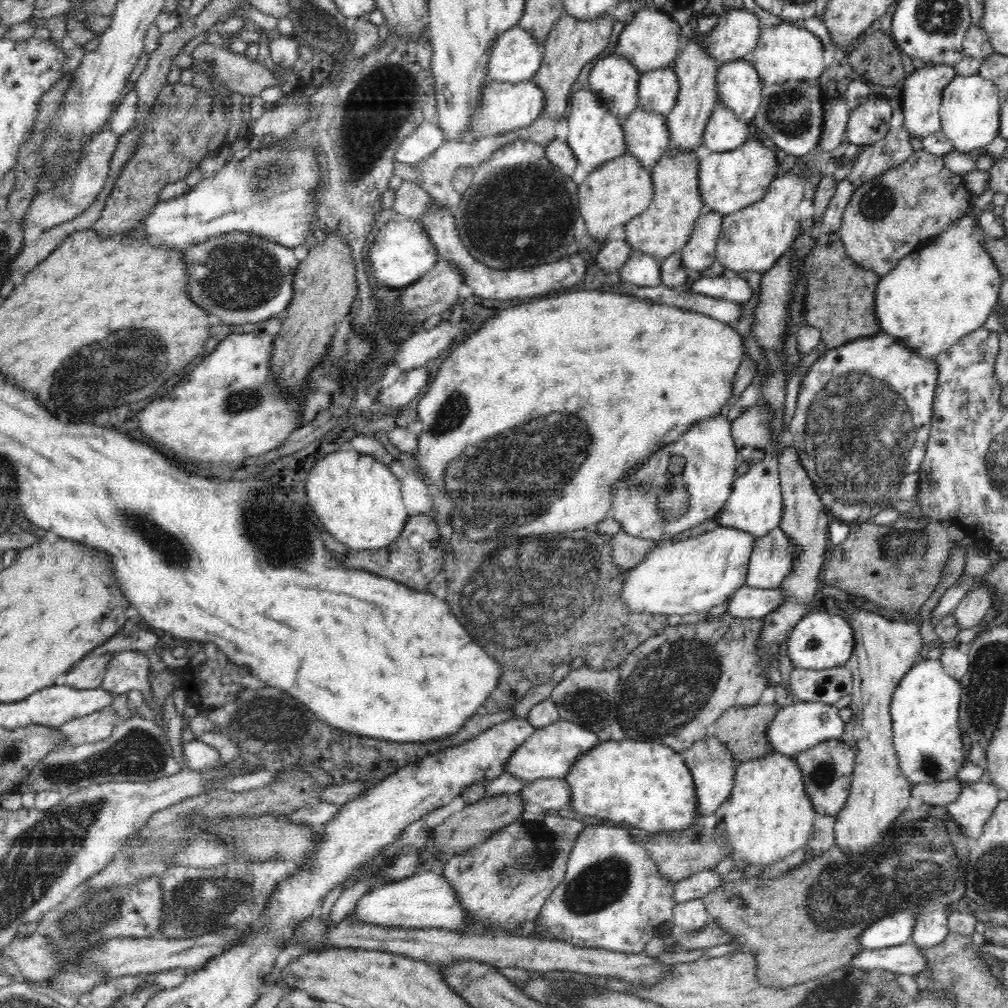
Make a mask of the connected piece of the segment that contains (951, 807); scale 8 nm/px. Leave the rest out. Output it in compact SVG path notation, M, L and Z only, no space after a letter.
M993 782L970 783L954 802L945 806L964 836L977 839L981 835L1000 802L998 789Z

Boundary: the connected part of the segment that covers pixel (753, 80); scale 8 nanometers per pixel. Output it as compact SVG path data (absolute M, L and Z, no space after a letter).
M748 58L719 65L716 79L718 102L733 110L747 124L756 116L762 100L763 85Z

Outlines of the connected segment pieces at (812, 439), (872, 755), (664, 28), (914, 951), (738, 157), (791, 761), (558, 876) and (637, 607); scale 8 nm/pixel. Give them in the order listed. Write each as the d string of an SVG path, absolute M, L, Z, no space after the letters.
M885 333L871 337L854 339L847 344L826 350L809 367L801 381L794 416L789 423L789 431L793 435L792 445L795 447L800 464L806 469L808 477L815 485L820 497L832 519L857 523L863 521L870 512L880 512L880 508L889 508L888 500L892 500L901 484L901 480L920 470L927 449L927 440L931 431L934 393L938 378L937 364L932 358L922 358L910 350L900 339Z
M848 605L846 610L842 610L844 616L852 625L854 631L854 648L850 658L845 665L851 670L853 679L852 702L849 706L852 710L852 718L845 726L841 740L854 749L856 760L853 764L851 791L847 801L840 813L836 816L835 845L846 854L858 854L874 844L878 844L884 836L886 830L908 809L913 785L903 775L900 770L898 755L894 749L894 733L892 728L892 716L890 708L895 689L906 672L911 669L922 650L922 636L920 635L920 624L898 622L882 617L876 612L855 605Z
M644 10L634 15L634 18L620 33L613 52L623 56L627 62L642 73L672 66L679 52L680 25L663 12Z
M913 942L900 943L891 947L863 950L849 964L860 970L890 970L900 974L913 975L923 971L926 959L919 946Z
M754 135L734 150L710 153L699 164L698 186L703 202L701 216L709 213L732 215L762 200L778 174L779 164L772 147L756 140Z
M779 753L737 765L733 789L720 807L714 814L715 828L725 834L729 857L764 866L786 860L798 848L806 848L818 818L806 796L795 758Z
M524 811L518 820L507 825L505 828L495 831L493 834L490 834L490 838L488 838L488 840L483 841L482 844L478 844L478 846L474 846L474 848L471 848L471 851L468 853L464 855L454 854L445 862L445 867L441 870L440 875L450 883L450 886L456 893L458 902L465 910L465 916L467 916L467 918L471 918L467 920L467 923L462 928L454 931L463 933L464 936L510 935L516 932L522 924L526 924L526 922L530 922L530 920L535 920L542 908L542 905L545 903L545 900L551 895L554 888L556 888L564 880L569 854L571 853L575 840L578 838L579 832L586 828L586 824L582 824L580 821L564 819L553 814L553 812L532 814L532 812Z
M717 526L696 537L687 537L677 542L660 543L652 549L642 562L629 569L620 591L621 601L638 614L699 614L703 615L713 606L728 600L734 591L745 584L746 567L749 565L756 536L749 532Z

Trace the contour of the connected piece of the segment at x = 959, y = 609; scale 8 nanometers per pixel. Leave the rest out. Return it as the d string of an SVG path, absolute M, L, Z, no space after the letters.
M975 585L960 600L956 606L954 616L959 630L972 628L979 624L980 620L986 616L992 604L993 590L989 586Z

